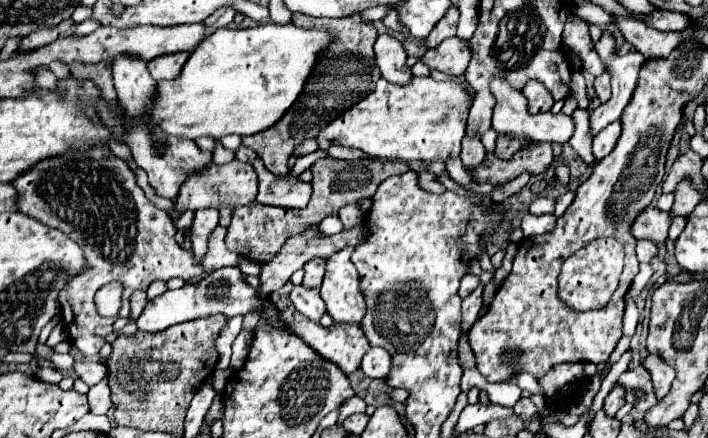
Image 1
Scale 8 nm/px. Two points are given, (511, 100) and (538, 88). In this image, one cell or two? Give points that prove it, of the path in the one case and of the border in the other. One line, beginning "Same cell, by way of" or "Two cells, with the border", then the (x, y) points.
Two cells, with the border (522, 91), (523, 95), (525, 95), (528, 101), (529, 113), (541, 114), (549, 112)

